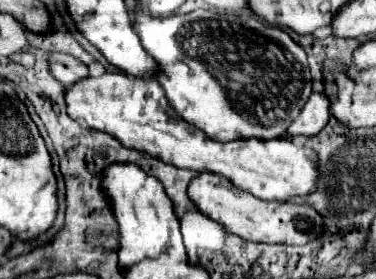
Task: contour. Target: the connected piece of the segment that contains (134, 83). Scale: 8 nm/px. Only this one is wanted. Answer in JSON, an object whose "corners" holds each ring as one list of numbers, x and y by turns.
{"corners":[[52,54,50,66,56,80,68,86,68,116,76,122,84,122,92,130,114,134,126,148,146,152,176,168,222,174,238,188,244,188,246,192,252,192,254,196,260,196,264,200,288,200,316,190,316,156,310,148,300,148,290,140,278,138,246,138,222,144,204,136,204,132,200,132,198,128,184,124,184,120,178,120,178,116,172,116,172,108,168,108,164,90,160,88,160,84,156,84,156,80,144,82,140,78,116,72,106,72,100,78,88,78,88,66,68,54]]}

